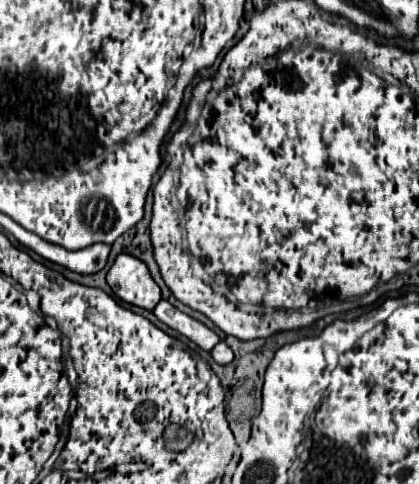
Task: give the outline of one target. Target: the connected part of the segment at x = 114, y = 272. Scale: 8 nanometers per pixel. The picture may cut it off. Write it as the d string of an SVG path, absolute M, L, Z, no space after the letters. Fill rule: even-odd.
M120 254L108 270L108 286L124 302L150 312L160 302L160 288L152 280L146 264L128 254Z

